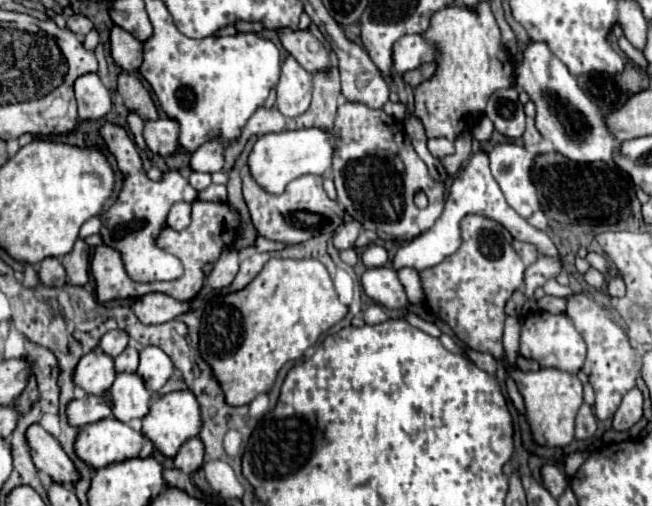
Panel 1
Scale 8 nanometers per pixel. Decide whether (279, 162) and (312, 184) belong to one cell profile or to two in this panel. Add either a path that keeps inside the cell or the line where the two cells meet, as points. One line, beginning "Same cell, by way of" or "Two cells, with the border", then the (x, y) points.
Two cells, with the border (246, 171), (251, 174), (251, 177), (255, 179), (259, 187), (273, 195), (280, 195), (293, 179), (298, 179), (303, 175), (315, 174), (325, 177)

